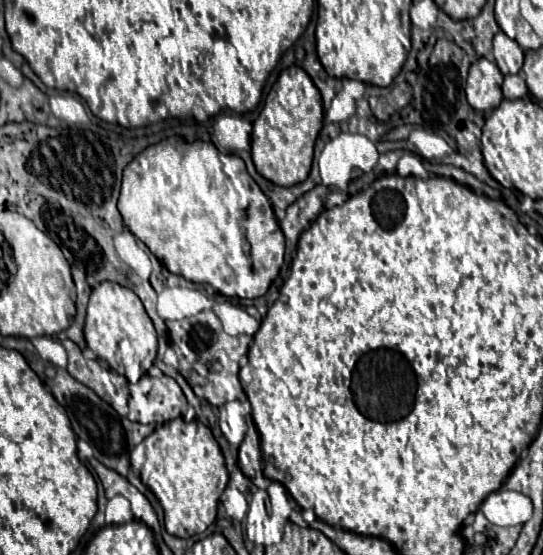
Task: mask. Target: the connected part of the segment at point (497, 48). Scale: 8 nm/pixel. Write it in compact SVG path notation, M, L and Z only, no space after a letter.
M498 31L494 35L494 49L492 49L492 53L494 53L498 69L504 75L512 75L512 73L518 73L522 69L524 51L520 49L520 45L516 41L506 37L506 33Z

